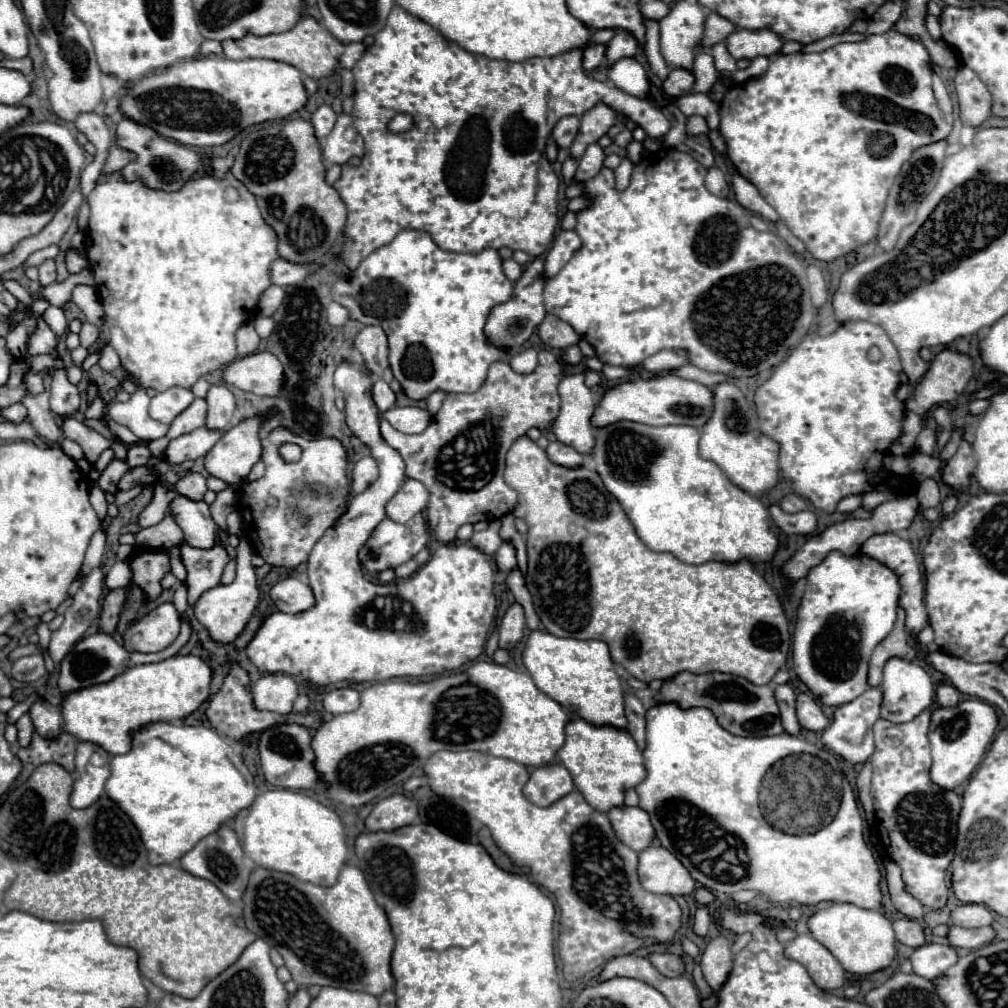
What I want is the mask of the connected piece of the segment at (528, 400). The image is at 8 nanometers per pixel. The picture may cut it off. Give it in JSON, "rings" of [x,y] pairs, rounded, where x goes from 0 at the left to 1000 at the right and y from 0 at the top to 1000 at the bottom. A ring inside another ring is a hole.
{"rings":[[[535,348],[535,360],[531,368],[527,368],[525,372],[511,370],[503,358],[491,358],[485,364],[479,384],[471,390],[445,390],[443,396],[439,398],[439,404],[434,408],[434,412],[430,412],[426,424],[420,430],[404,432],[388,424],[384,416],[378,418],[380,436],[390,445],[394,445],[404,459],[404,473],[418,477],[426,487],[424,519],[438,539],[447,539],[451,535],[453,525],[461,519],[473,519],[473,517],[485,519],[509,507],[509,503],[513,501],[513,487],[499,477],[501,449],[505,447],[507,439],[513,434],[521,432],[527,424],[541,426],[551,418],[551,414],[555,412],[553,382],[557,376],[559,376],[559,364],[553,358],[553,354],[545,348]]]}

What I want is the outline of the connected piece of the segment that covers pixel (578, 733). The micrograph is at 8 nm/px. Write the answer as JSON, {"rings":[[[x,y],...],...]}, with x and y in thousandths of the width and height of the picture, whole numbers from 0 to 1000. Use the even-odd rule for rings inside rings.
{"rings":[[[566,713],[561,719],[561,737],[553,745],[553,753],[564,763],[570,781],[576,785],[580,795],[602,807],[606,801],[616,801],[622,783],[628,783],[640,773],[638,749],[624,731],[622,723],[612,723],[608,719],[588,719],[580,713]]]}

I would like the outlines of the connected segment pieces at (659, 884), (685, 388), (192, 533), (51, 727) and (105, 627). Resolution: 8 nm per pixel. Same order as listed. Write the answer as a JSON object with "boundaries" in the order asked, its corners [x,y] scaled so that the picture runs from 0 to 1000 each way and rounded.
{"boundaries":[[[[646,838],[634,846],[634,874],[640,884],[660,888],[686,888],[689,874],[660,840]]],[[[658,372],[644,378],[628,376],[614,384],[604,386],[590,404],[586,420],[590,424],[600,424],[610,418],[632,418],[638,422],[684,422],[697,424],[707,410],[707,388],[691,378],[682,378],[672,372]]],[[[176,491],[168,501],[168,509],[172,509],[172,515],[182,525],[186,541],[199,545],[211,543],[215,521],[203,497],[188,497],[188,493]]],[[[35,695],[29,703],[29,711],[35,719],[35,725],[45,733],[55,733],[61,727],[61,705],[59,701],[51,699],[49,695]]],[[[114,584],[110,586],[104,596],[102,596],[102,610],[100,610],[100,626],[112,630],[114,620],[118,616],[118,608],[124,596],[124,584]]]]}

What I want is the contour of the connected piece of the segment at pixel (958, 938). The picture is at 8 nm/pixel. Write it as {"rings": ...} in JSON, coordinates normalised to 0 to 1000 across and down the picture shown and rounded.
{"rings":[[[943,918],[939,924],[939,934],[943,939],[955,939],[955,941],[971,941],[973,938],[987,932],[987,924],[983,920],[971,920],[971,922],[955,922]]]}

